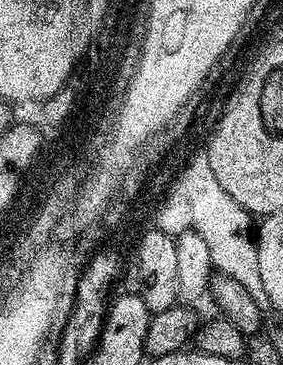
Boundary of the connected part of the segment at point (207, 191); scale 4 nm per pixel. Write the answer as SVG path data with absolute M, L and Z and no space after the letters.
M198 157L182 173L182 179L178 180L170 189L160 211L156 215L155 226L157 230L166 232L169 235L178 236L181 232L196 231L200 237L207 242L209 247L209 256L212 257L214 269L219 274L232 277L234 281L239 282L248 293L254 293L257 296L265 296L264 281L260 276L260 259L257 247L257 240L250 229L252 216L244 208L229 198L222 189L215 174L212 173L212 167L208 165L205 157Z

